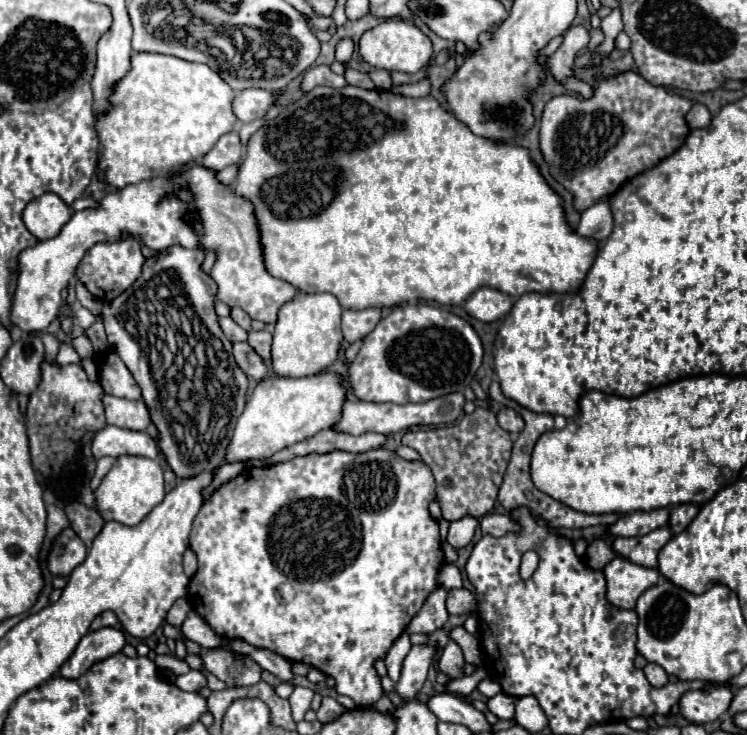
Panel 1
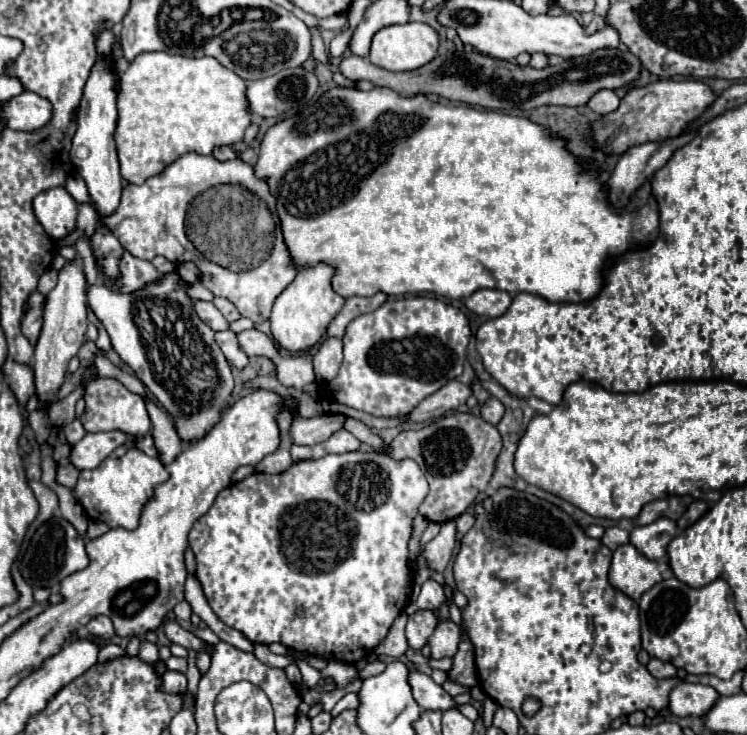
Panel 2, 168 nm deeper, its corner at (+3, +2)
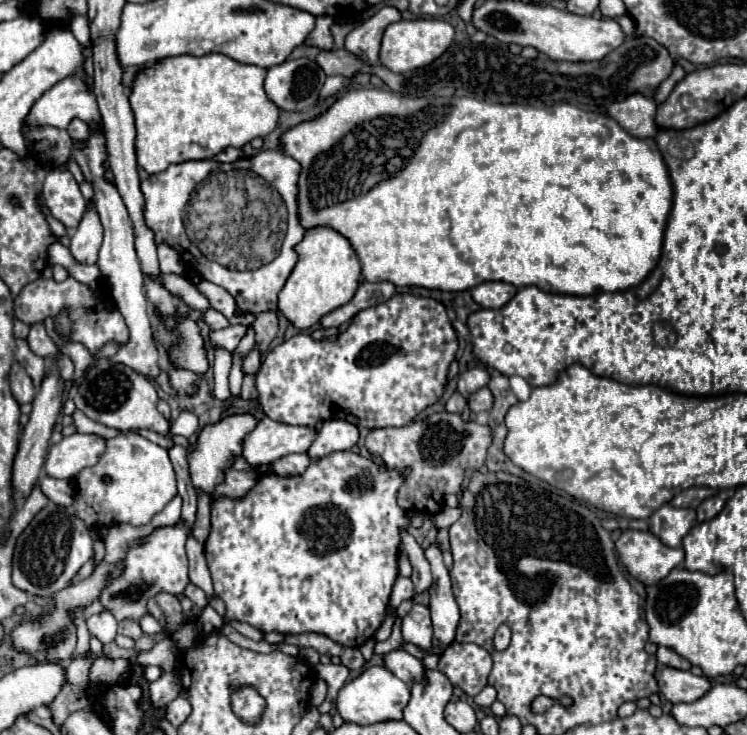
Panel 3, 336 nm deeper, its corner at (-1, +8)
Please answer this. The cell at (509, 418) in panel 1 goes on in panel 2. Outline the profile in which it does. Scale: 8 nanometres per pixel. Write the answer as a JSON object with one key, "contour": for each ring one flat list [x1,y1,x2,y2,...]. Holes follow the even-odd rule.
{"contour":[[495,397,487,399,487,401,481,405,481,417,483,417,487,423,497,425,497,423,501,421,503,413,505,413,505,407,503,407,503,403,497,401]]}

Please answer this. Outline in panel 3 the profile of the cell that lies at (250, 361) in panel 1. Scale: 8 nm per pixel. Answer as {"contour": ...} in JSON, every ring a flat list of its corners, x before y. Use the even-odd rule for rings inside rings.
{"contour":[[215,309,205,311,203,319,205,319,205,323,207,323,213,331,217,331,217,329,227,329,227,327,229,327,229,321,227,321,219,311,215,311]]}

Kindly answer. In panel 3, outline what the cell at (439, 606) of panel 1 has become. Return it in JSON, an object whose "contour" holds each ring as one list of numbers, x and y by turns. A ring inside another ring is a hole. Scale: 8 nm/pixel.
{"contour":[[415,603,413,609,409,611,409,615,403,617,401,631,403,631,403,639,407,643,413,643,413,645,417,645,421,649,429,649,431,641,433,641,429,609]]}

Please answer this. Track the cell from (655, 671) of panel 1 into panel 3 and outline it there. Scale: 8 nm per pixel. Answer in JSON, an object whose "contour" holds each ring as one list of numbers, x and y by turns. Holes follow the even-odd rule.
{"contour":[[659,647,657,653,657,663,665,665,665,667,675,667,675,669,691,669,691,663,683,657,679,657,673,649,667,649,667,647]]}

